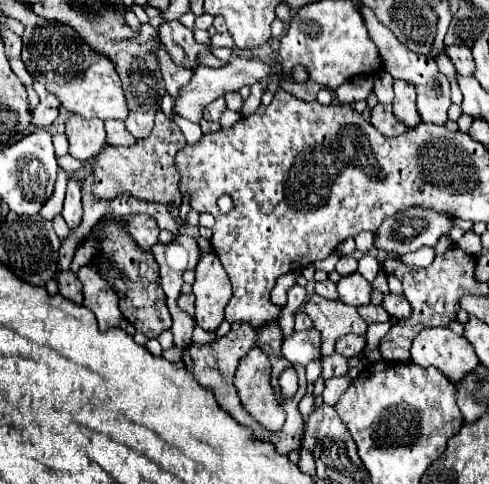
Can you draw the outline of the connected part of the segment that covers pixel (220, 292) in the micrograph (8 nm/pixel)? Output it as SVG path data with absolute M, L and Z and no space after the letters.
M214 252L202 254L196 266L196 282L192 292L196 296L198 326L208 332L216 332L216 328L224 322L224 308L232 296L232 286Z

